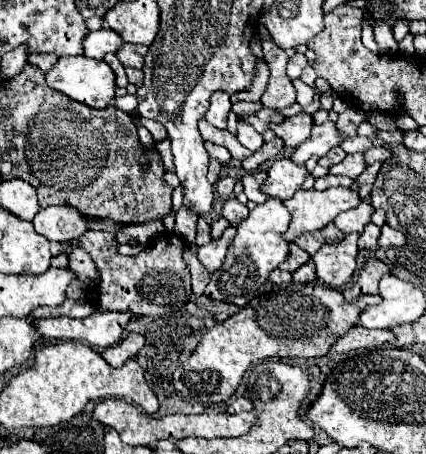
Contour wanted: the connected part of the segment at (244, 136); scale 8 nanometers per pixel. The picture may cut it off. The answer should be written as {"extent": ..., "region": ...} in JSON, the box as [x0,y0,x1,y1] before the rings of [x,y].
{"extent":[237,121,263,151],"region":[[[244,121],[237,122],[237,139],[243,147],[247,147],[249,151],[257,151],[261,145],[263,145],[263,139],[261,135]]]}

